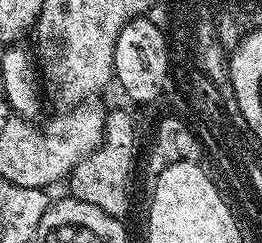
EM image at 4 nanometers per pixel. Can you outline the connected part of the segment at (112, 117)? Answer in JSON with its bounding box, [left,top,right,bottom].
[69,109,135,218]

